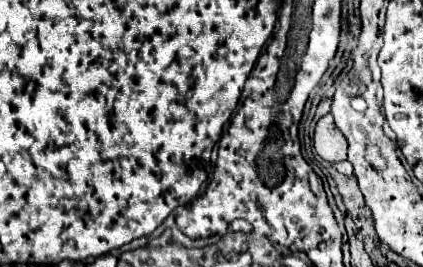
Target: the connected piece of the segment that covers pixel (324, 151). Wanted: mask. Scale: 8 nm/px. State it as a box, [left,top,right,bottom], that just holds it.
[315,116,347,162]

